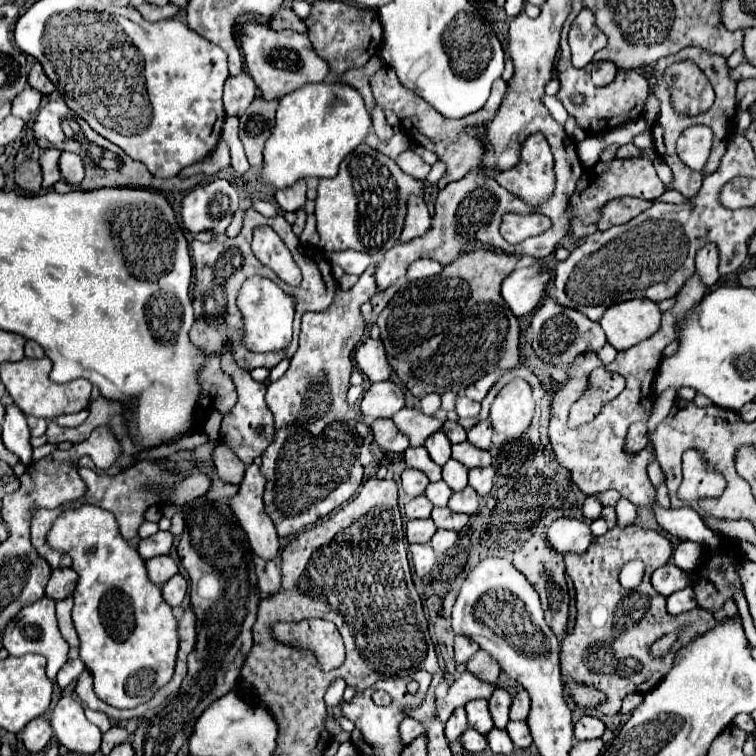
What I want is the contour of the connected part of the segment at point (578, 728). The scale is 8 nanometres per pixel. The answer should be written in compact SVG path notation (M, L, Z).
M583 716L577 724L575 724L575 738L577 740L593 740L593 738L601 738L605 732L605 724L599 718L593 716Z

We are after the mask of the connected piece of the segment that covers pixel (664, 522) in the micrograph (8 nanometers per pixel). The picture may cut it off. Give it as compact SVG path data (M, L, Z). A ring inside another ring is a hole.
M653 504L655 510L655 518L661 526L661 530L665 530L669 536L677 538L677 540L691 540L697 544L705 544L711 548L717 548L717 544L721 542L719 536L715 532L711 532L703 520L691 510L691 508L659 508L659 504Z

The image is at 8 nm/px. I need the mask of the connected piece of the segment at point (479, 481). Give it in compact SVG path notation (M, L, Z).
M491 466L489 468L471 468L469 470L469 486L473 490L477 490L479 496L485 496L493 488L493 476L495 476L495 472Z

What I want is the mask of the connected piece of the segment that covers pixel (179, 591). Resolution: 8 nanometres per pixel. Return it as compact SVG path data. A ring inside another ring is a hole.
M175 574L173 578L169 578L169 580L163 584L161 592L163 592L163 598L165 598L165 602L167 602L169 606L179 606L179 604L183 602L183 598L185 598L187 582L185 582L185 578L183 578L181 574Z

